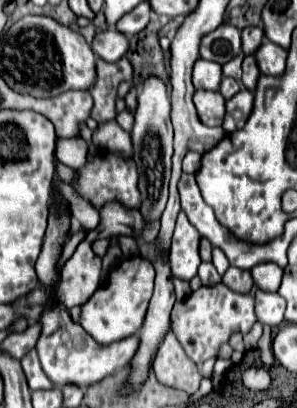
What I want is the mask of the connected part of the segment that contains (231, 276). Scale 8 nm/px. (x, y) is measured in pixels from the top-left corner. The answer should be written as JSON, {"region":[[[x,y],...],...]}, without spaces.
{"region":[[[230,267],[224,277],[222,277],[222,283],[226,287],[230,287],[232,291],[236,293],[248,293],[252,289],[252,277],[250,277],[250,271],[244,271],[244,269],[238,269],[238,267]]]}

